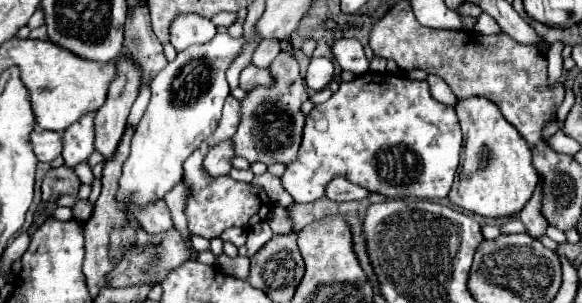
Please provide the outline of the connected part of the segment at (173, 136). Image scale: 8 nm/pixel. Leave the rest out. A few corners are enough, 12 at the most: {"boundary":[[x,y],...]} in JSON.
{"boundary":[[216,34],[152,80],[116,200],[112,260],[138,248],[132,208],[164,200],[218,128],[244,42]]}

